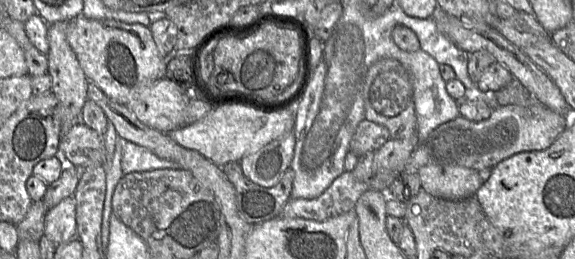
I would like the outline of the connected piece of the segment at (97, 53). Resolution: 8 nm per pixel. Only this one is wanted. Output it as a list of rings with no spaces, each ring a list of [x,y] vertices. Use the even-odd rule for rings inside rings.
[[[79,16],[69,22],[67,41],[75,53],[86,78],[93,81],[111,100],[127,105],[153,82],[164,78],[169,57],[162,57],[153,39],[150,27],[127,24],[117,20],[95,20]]]

